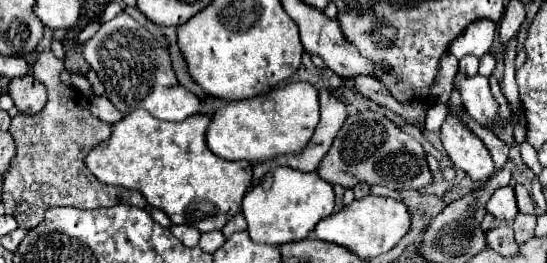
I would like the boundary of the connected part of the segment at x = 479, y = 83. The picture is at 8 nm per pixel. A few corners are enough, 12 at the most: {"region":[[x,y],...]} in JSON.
{"region":[[456,74],[466,112],[490,128],[498,118],[498,104],[488,78]]}

